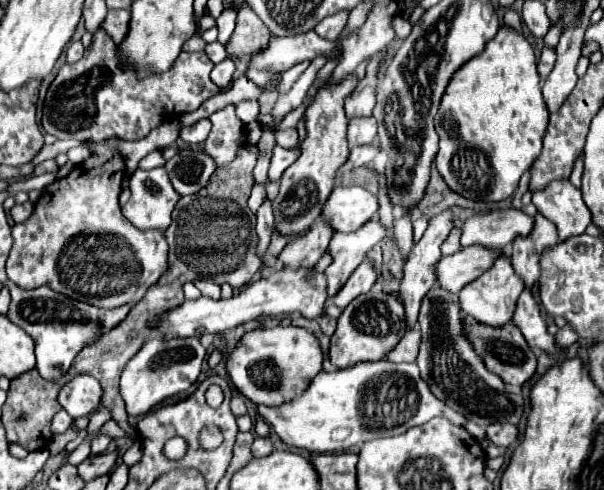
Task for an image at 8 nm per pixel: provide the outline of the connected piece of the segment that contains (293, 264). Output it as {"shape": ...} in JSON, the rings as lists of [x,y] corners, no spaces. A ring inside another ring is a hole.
{"shape":[[[318,218],[304,236],[294,238],[284,252],[278,256],[282,266],[290,266],[290,268],[298,268],[298,266],[306,266],[312,268],[320,256],[328,250],[328,244],[334,236],[334,228],[330,226],[328,220]]]}

